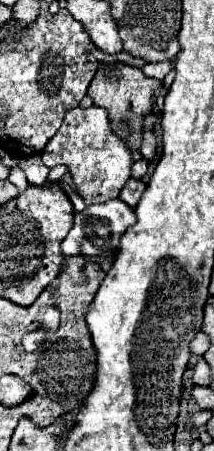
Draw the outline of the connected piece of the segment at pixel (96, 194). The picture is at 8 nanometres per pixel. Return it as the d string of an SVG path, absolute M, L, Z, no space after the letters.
M76 107L64 115L62 127L56 135L46 143L40 157L49 169L56 165L66 165L72 179L78 183L78 195L86 201L86 205L104 203L108 199L118 197L120 189L130 177L132 153L130 149L112 133L108 123L108 113L102 107Z

